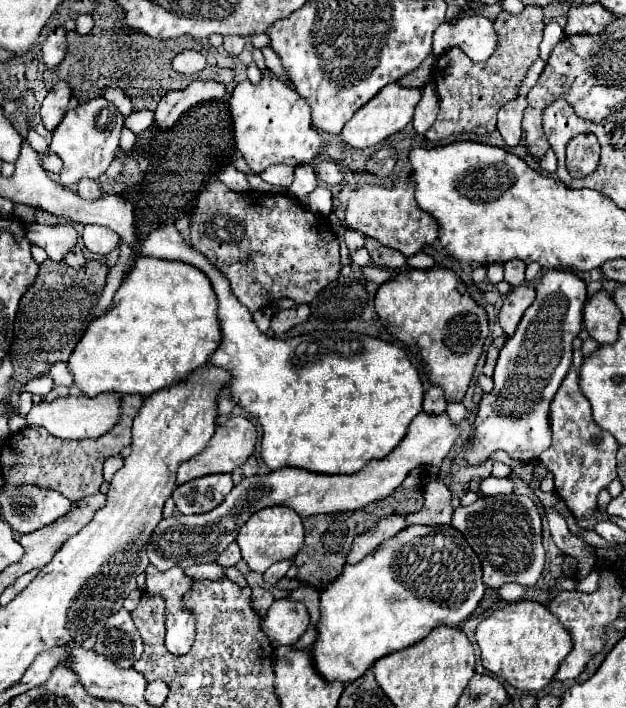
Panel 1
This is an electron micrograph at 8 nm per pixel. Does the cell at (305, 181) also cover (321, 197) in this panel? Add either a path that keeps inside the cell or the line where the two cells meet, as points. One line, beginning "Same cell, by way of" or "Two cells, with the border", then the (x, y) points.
Two cells, with the border (301, 202), (310, 193), (312, 193), (312, 191), (314, 191), (316, 187), (319, 187), (322, 183)

